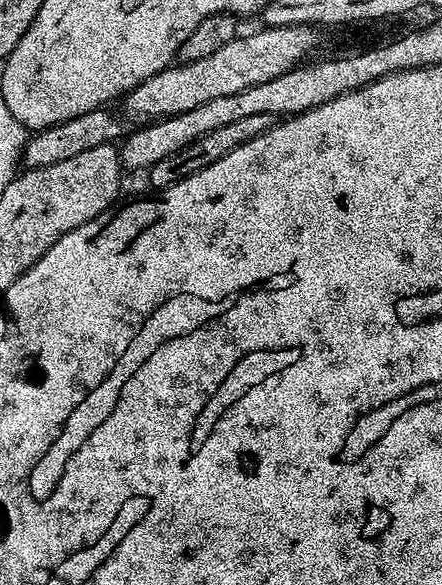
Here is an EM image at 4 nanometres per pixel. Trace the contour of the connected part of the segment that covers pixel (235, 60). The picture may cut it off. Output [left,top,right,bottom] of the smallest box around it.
[125,25,319,121]

